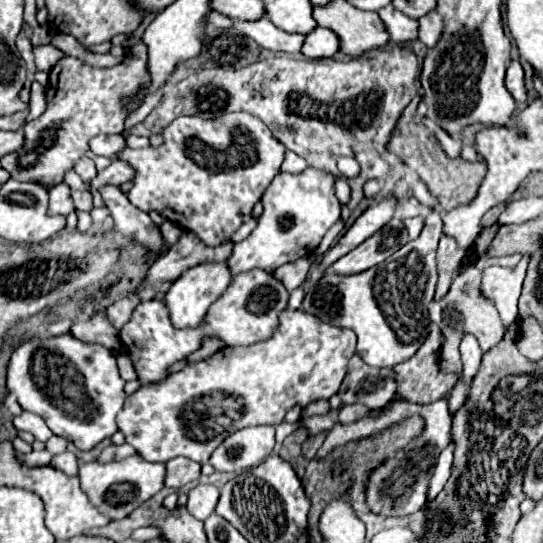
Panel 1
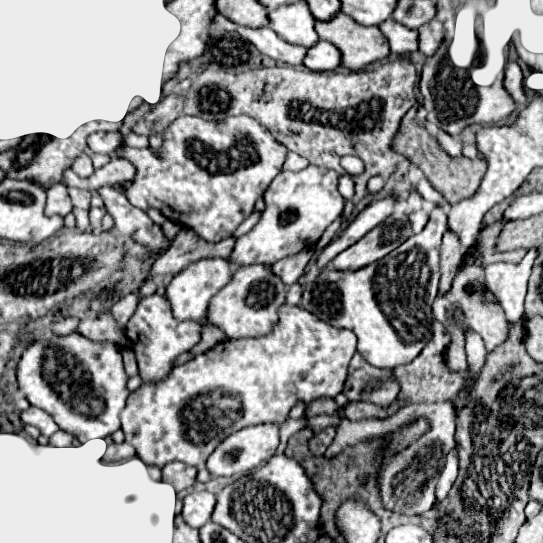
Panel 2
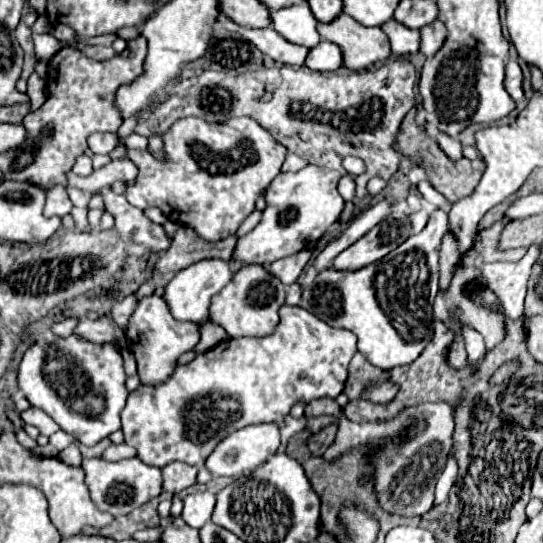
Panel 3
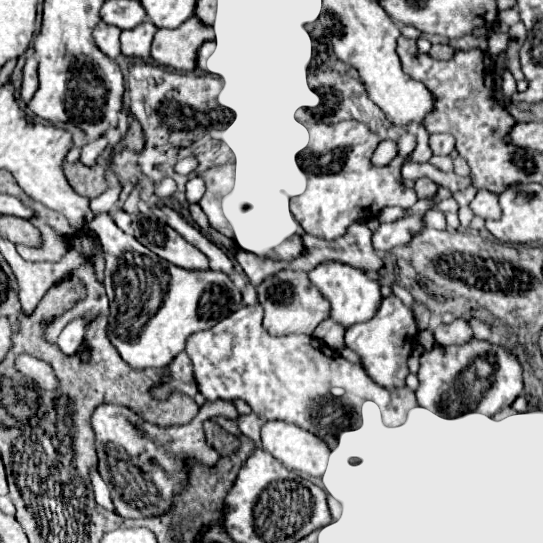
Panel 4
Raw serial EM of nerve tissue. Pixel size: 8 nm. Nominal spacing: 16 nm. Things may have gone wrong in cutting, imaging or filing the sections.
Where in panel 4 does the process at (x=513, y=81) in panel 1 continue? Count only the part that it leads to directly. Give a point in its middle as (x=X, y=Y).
(x=30, y=84)

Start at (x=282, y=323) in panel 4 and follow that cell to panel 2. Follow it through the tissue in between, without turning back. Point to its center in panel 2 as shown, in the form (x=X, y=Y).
(x=248, y=307)

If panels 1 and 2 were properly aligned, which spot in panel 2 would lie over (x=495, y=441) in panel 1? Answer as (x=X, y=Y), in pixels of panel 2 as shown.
(x=500, y=444)

